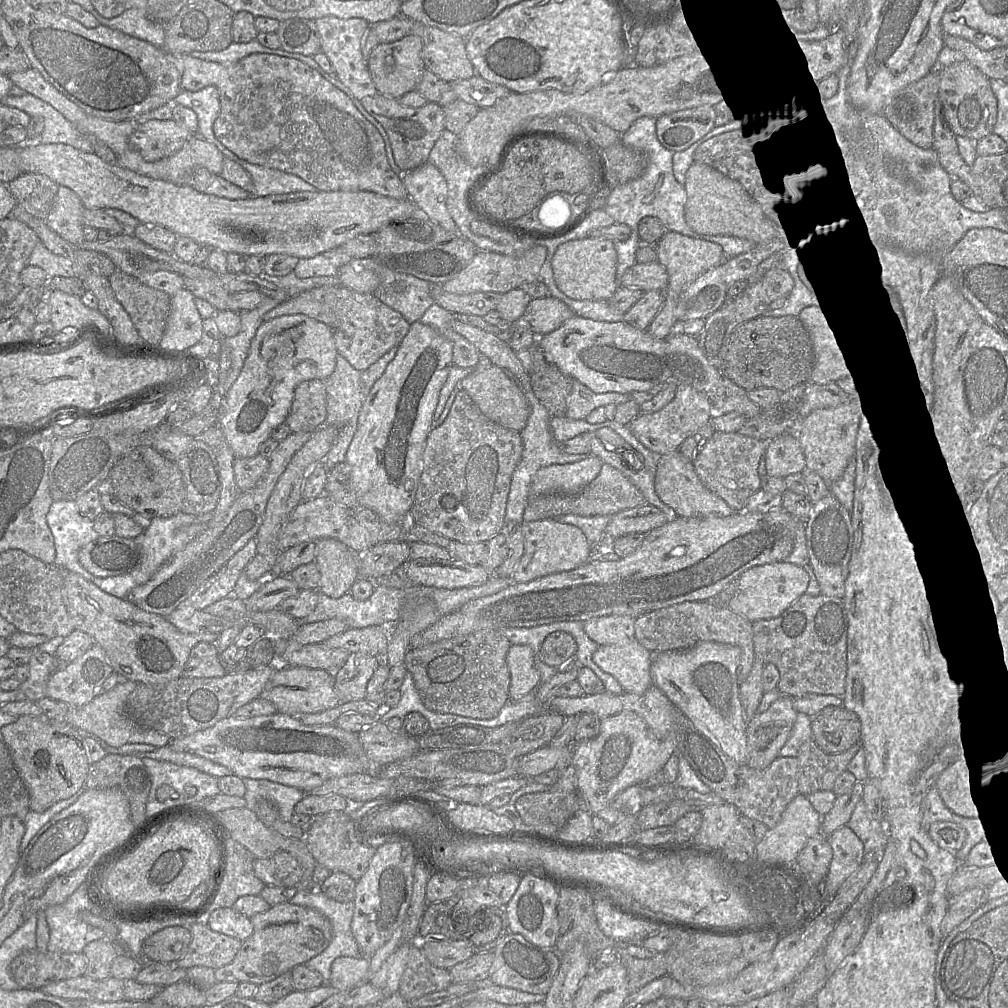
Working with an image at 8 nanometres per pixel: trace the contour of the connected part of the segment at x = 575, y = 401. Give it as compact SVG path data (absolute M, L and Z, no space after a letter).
M573 380L567 398L566 416L583 420L594 409L608 404L621 404L631 399L631 395L619 392L595 393L578 380Z

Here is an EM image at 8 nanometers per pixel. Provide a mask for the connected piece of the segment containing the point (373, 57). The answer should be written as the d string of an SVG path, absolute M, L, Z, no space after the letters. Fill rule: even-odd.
M409 34L397 41L379 43L372 49L367 64L378 93L399 99L404 94L416 90L426 70L421 56L422 48L422 38L415 34Z

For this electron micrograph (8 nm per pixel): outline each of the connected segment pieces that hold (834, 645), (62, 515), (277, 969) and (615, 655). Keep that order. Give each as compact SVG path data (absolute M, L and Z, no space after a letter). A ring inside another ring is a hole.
M803 594L778 617L752 624L755 657L777 667L780 673L777 689L781 695L844 696L848 616L843 598Z
M72 500L53 501L46 514L46 522L54 539L54 565L92 582L94 575L80 564L78 554L83 546L99 537L93 521L79 512Z
M288 902L270 907L251 918L253 934L242 942L233 961L215 969L217 982L251 982L257 985L269 982L291 971L299 964L305 964L320 954L332 938L332 925L321 912Z
M636 639L627 643L599 645L593 654L593 660L604 672L612 675L623 690L632 694L643 694L652 684L650 667L653 653Z

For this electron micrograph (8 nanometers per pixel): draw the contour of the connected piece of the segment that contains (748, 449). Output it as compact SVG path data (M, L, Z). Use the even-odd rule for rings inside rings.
M716 431L693 462L695 470L712 492L735 511L744 511L748 498L761 489L758 472L760 460L765 457L768 442L739 433Z

